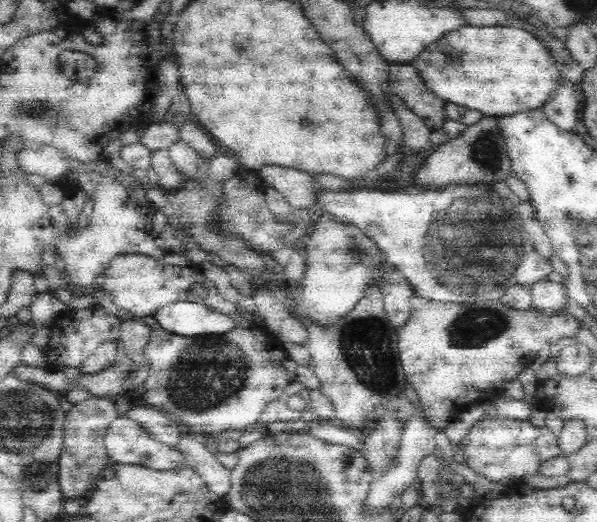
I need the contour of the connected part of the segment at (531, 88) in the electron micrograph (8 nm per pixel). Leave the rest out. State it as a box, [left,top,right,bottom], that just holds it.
[410,26,566,116]

